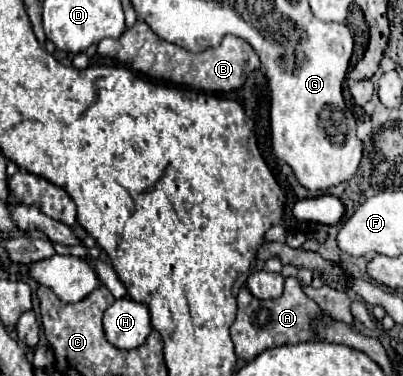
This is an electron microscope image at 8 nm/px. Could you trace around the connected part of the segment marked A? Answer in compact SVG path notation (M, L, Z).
M286 278L284 294L280 298L276 298L276 300L260 300L260 298L254 298L250 294L250 290L246 286L242 286L240 292L238 292L238 314L236 314L236 322L230 328L230 336L232 336L232 342L236 346L236 356L238 358L244 358L244 360L252 360L262 350L268 350L268 348L274 348L274 346L282 346L282 344L298 344L298 342L312 340L314 338L314 332L310 328L310 316L324 318L320 314L318 304L312 302L310 298L306 298L306 294L302 292L302 286L300 286L298 278Z

